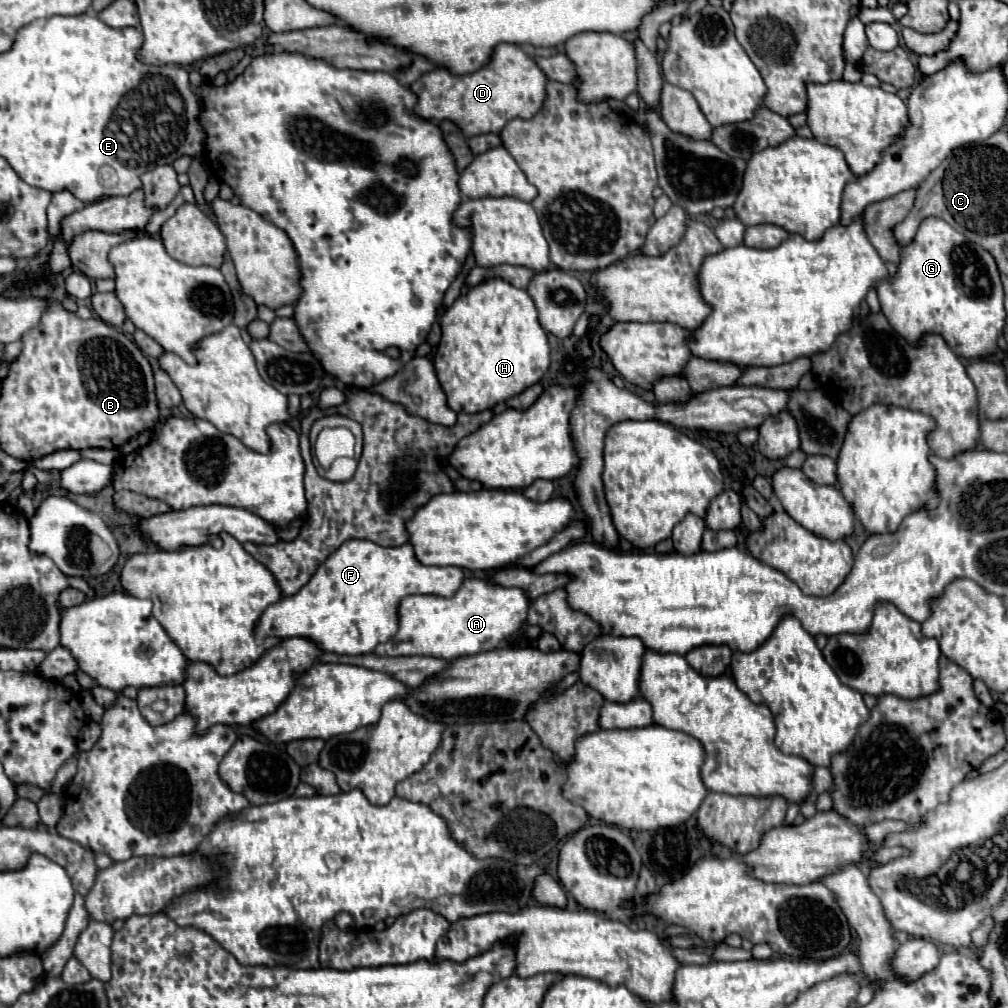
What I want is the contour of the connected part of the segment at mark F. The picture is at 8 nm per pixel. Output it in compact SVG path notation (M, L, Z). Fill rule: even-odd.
M352 539L340 545L312 575L312 579L290 597L282 597L272 603L254 627L254 637L264 639L276 635L278 639L304 637L314 641L322 651L332 651L338 655L366 655L376 649L376 645L386 643L398 631L398 603L406 595L440 595L452 597L462 585L464 573L460 567L426 567L416 561L414 551L408 543L402 547L376 547L362 539Z

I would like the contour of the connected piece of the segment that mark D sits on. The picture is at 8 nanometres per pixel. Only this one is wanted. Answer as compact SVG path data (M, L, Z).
M500 43L492 49L492 57L482 69L466 75L452 75L438 67L414 81L410 91L418 97L414 107L418 117L428 121L448 119L460 127L464 137L474 137L480 133L500 133L510 119L530 119L536 115L544 101L544 85L546 77L528 53L518 45Z

